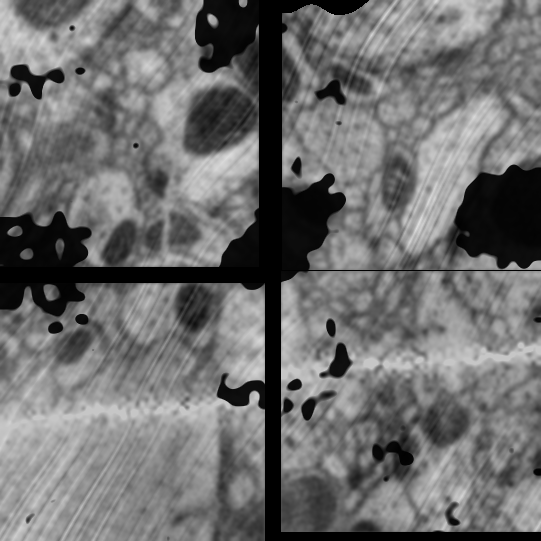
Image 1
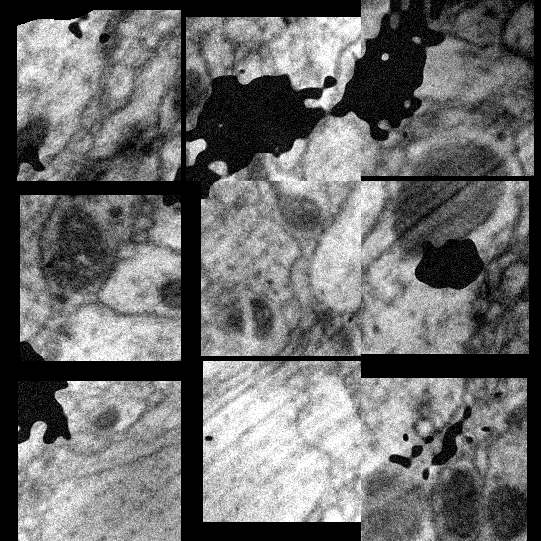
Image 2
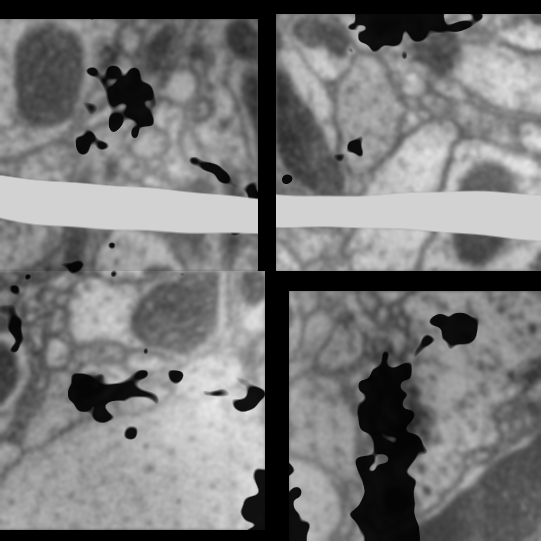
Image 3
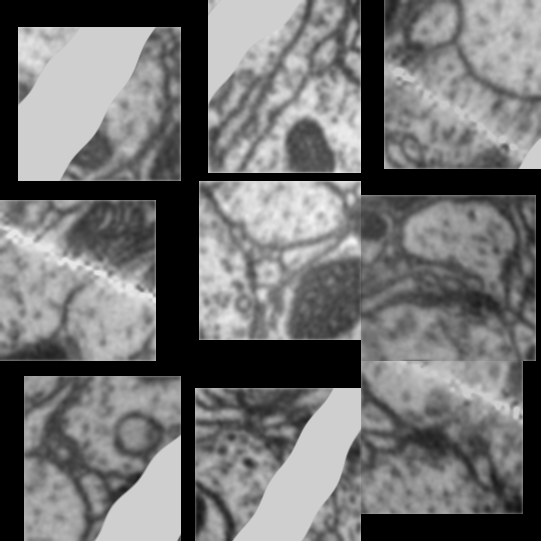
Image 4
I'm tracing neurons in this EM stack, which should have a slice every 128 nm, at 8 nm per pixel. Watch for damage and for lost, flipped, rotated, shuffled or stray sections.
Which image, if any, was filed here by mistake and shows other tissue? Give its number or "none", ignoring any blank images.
4

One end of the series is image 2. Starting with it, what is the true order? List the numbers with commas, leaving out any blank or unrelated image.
2, 3, 1

